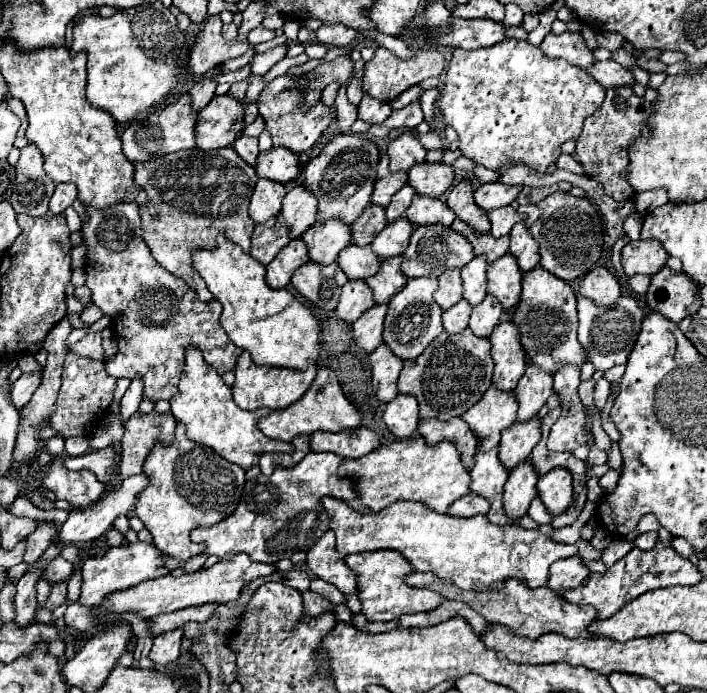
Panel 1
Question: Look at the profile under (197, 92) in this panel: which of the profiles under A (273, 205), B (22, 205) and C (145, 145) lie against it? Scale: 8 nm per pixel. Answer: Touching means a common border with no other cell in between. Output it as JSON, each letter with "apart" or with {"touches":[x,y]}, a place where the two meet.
{"A":"apart","B":"apart","C":{"touches":[191,103]}}

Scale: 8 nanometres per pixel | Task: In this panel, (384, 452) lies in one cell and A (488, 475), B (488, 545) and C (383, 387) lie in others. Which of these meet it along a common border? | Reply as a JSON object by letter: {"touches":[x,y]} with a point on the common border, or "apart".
{"A":{"touches":[470,479]},"B":{"touches":[411,500]},"C":"apart"}

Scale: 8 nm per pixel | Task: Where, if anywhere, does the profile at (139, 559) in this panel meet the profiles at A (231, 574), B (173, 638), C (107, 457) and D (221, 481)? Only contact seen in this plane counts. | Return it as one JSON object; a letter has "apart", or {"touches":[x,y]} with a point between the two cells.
{"A":{"touches":[131,587]},"B":"apart","C":"apart","D":{"touches":[156,547]}}

